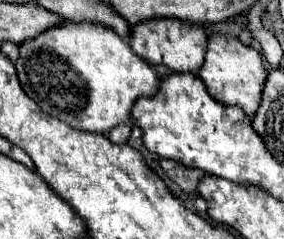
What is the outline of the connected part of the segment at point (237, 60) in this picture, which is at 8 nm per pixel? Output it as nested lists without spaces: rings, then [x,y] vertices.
[[[223,34],[209,36],[205,62],[199,70],[195,70],[195,76],[203,80],[213,98],[229,106],[231,104],[241,106],[249,116],[255,114],[261,102],[261,86],[265,84],[265,74],[267,70],[263,66],[263,58],[255,48],[243,46],[235,36],[223,36]]]

